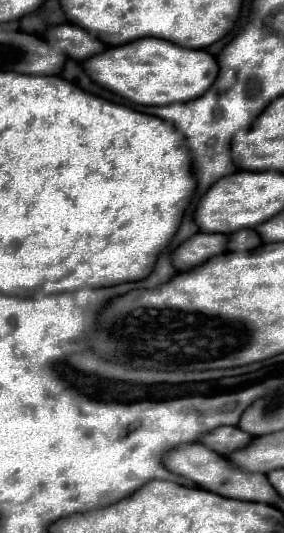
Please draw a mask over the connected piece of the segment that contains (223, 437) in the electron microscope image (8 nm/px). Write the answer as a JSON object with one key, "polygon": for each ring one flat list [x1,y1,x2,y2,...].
{"polygon":[[219,426,219,428,203,434,203,438,205,440,199,440,199,442,209,446,211,450,215,450,221,456,227,456,233,450,243,448,247,442,251,442,251,436,235,426]]}

